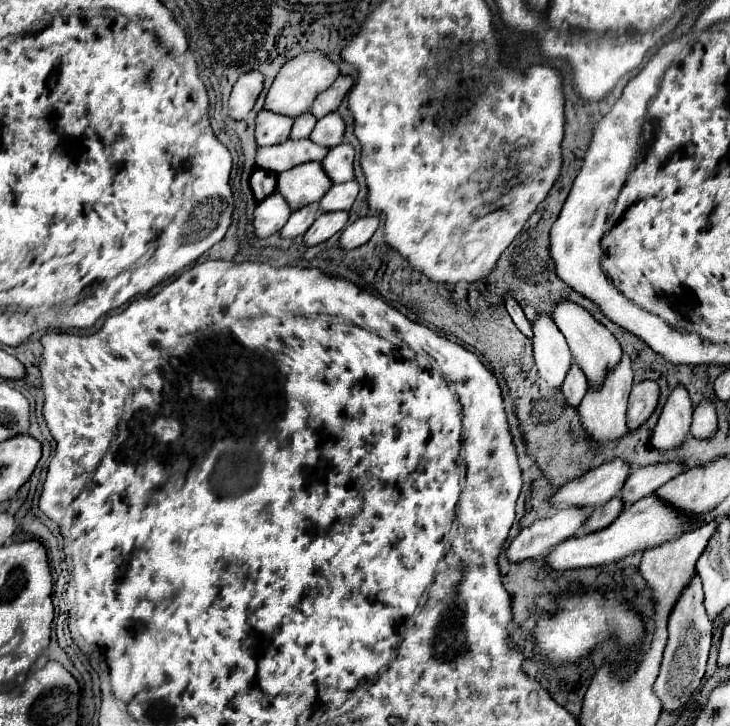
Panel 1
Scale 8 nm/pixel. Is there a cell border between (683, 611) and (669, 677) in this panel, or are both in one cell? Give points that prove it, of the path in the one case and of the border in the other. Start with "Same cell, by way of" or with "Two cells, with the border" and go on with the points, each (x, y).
Same cell, by way of (665, 672)

